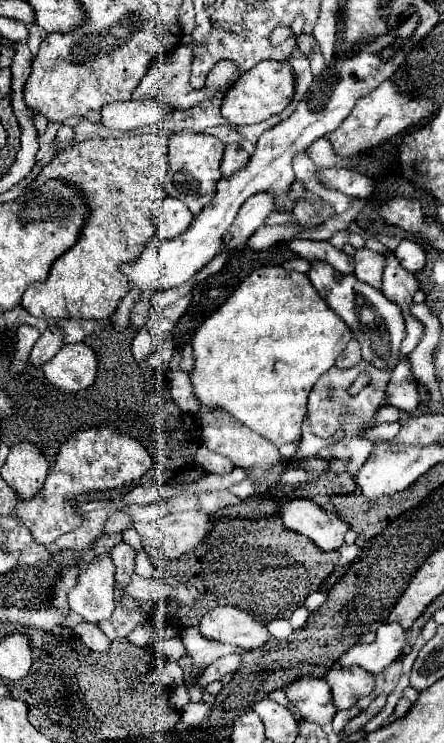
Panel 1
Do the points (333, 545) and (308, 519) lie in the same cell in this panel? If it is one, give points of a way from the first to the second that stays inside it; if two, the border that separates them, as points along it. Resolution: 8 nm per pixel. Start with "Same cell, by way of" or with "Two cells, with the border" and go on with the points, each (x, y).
Same cell, by way of (318, 533)

